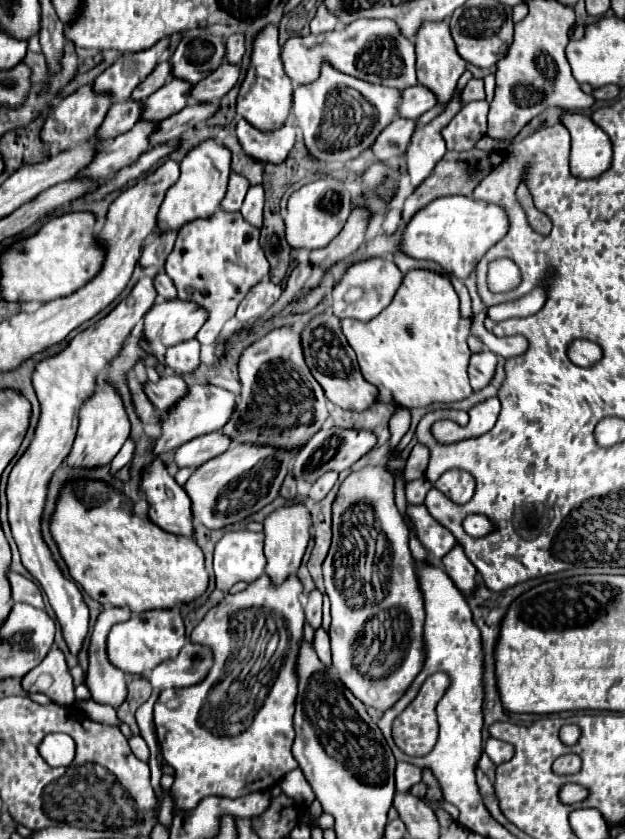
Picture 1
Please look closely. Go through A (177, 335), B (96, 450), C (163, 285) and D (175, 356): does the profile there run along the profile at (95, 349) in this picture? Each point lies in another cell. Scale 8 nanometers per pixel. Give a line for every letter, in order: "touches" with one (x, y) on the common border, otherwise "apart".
A: touches (148, 310)
B: touches (78, 423)
C: touches (153, 285)
D: apart

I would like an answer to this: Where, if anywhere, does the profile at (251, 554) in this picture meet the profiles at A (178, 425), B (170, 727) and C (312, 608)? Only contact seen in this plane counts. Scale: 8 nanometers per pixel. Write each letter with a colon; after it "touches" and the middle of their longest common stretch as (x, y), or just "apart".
A: apart
B: touches (256, 579)
C: apart

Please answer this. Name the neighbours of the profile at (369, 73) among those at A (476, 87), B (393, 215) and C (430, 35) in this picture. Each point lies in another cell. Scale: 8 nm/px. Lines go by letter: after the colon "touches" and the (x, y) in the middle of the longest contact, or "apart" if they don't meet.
A: apart
B: apart
C: touches (415, 62)

